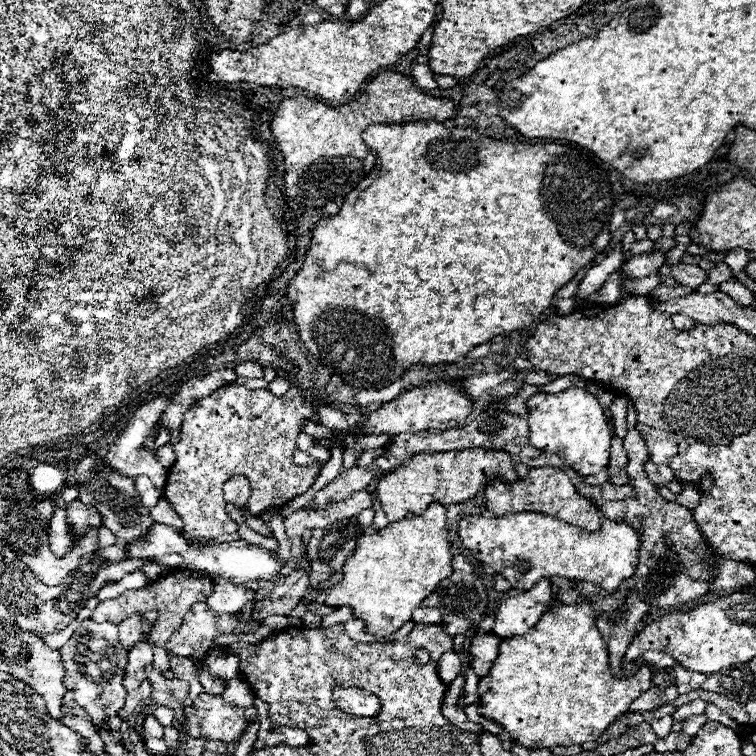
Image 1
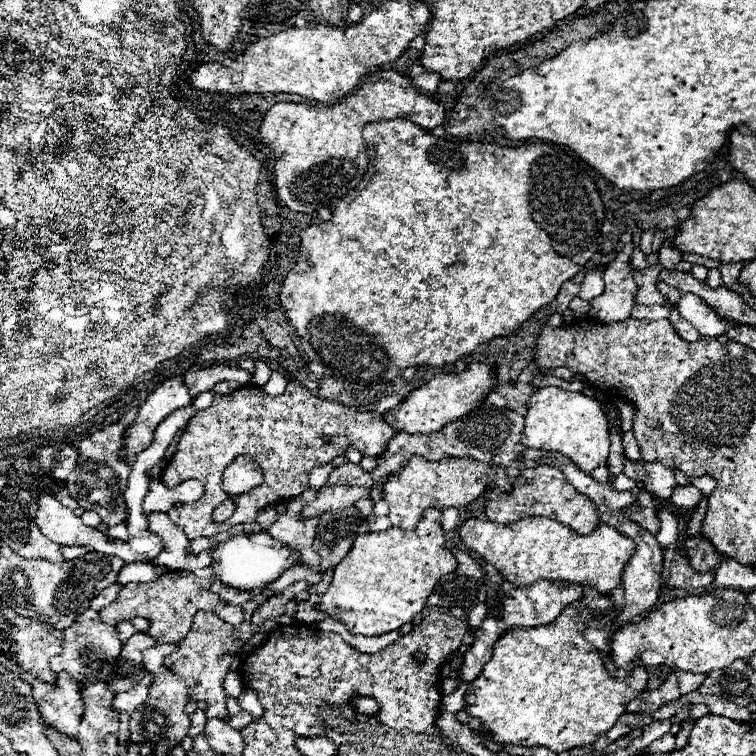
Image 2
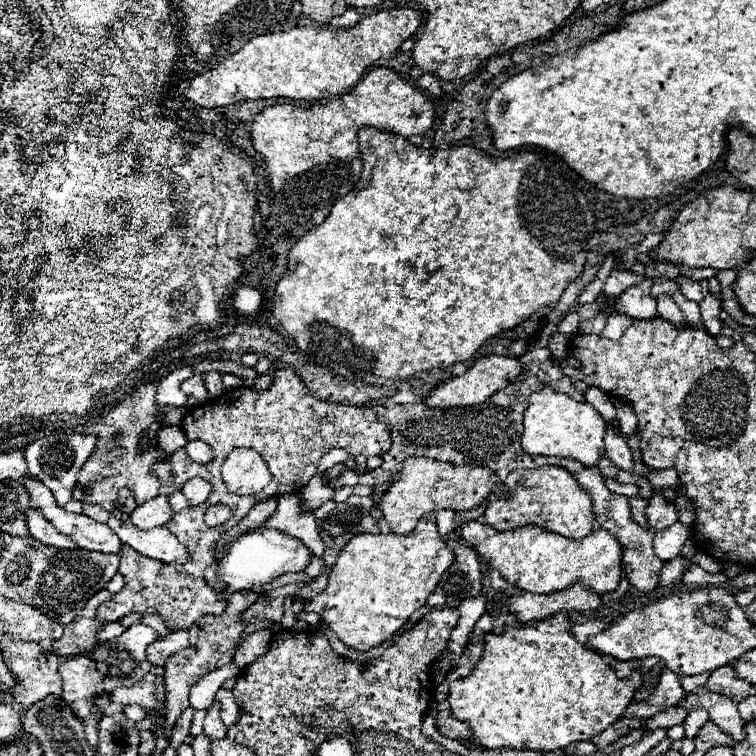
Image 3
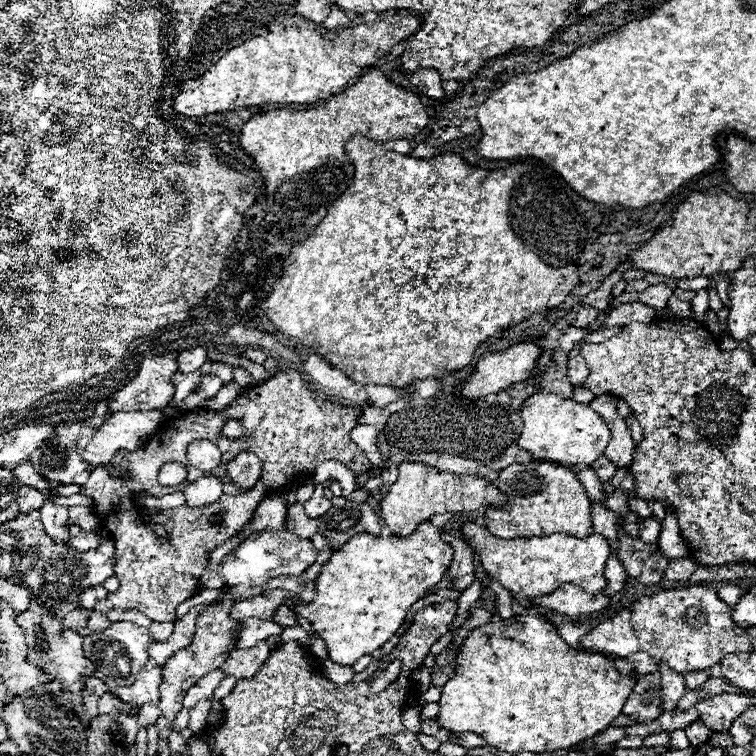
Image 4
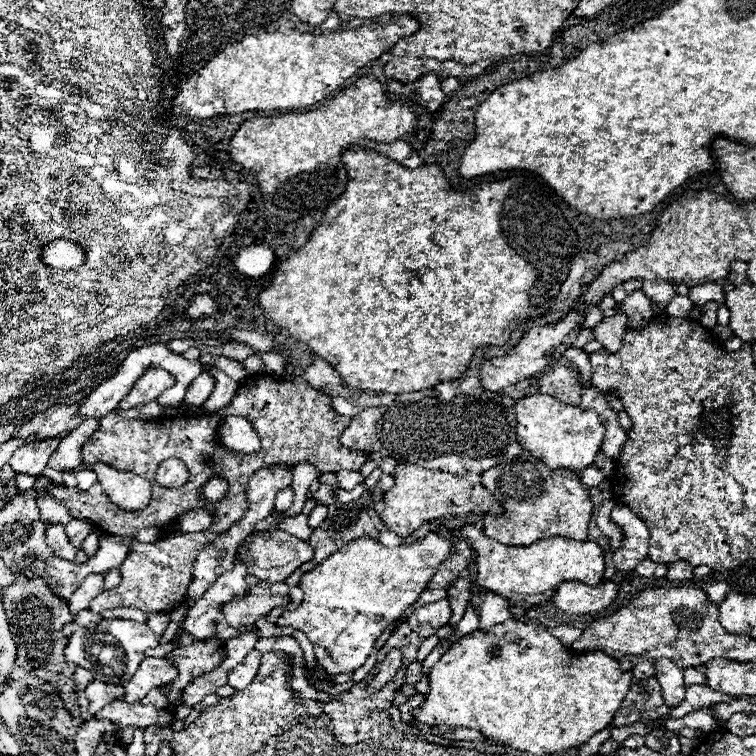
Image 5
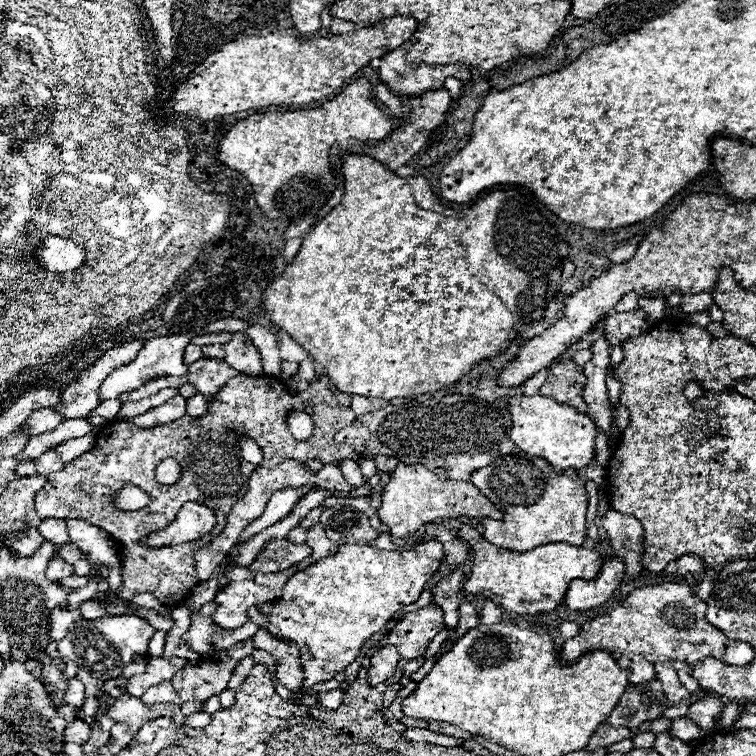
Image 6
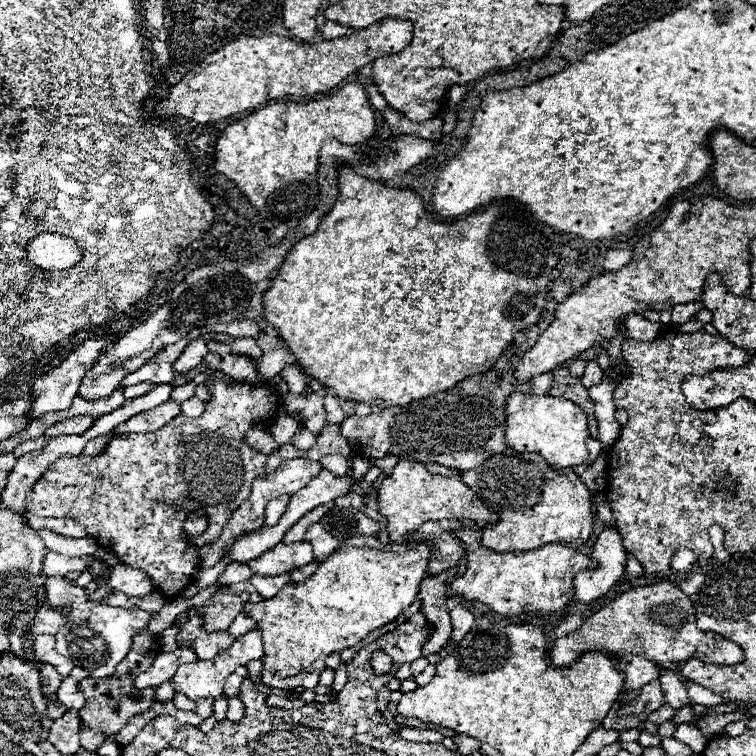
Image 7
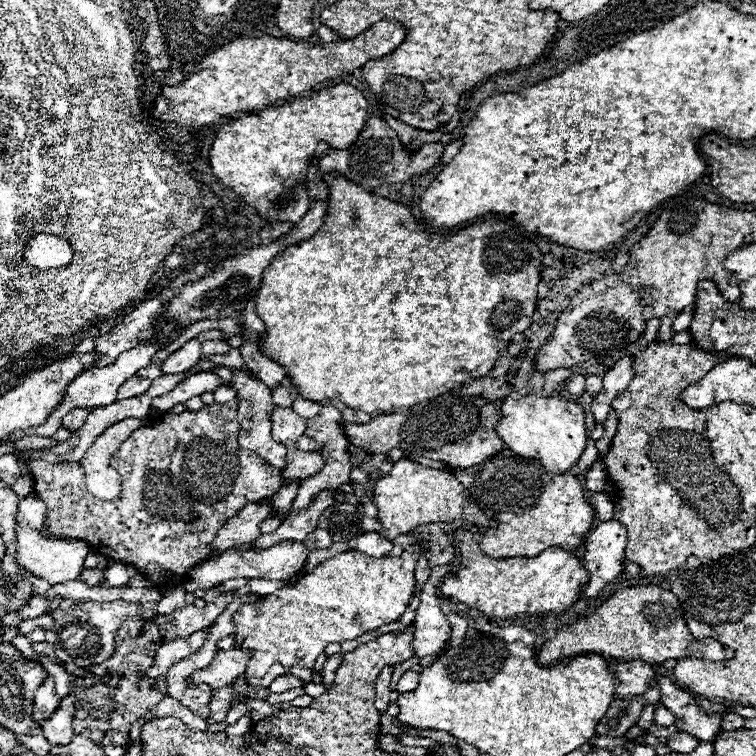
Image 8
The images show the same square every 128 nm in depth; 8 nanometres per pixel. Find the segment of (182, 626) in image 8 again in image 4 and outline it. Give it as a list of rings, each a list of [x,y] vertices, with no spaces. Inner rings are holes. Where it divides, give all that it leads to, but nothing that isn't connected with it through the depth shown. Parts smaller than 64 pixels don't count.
[[[271,589],[264,594],[258,594],[250,600],[240,600],[234,602],[232,610],[230,610],[230,618],[240,622],[244,618],[260,618],[260,620],[270,620],[272,614],[276,612],[276,608],[284,602],[284,598],[293,598],[296,595],[282,589]]]

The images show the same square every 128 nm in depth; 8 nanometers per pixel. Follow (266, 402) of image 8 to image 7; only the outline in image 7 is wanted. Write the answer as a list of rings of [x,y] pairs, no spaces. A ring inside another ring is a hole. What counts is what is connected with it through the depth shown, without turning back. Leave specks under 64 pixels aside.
[[[256,424],[254,428],[250,428],[250,430],[246,432],[246,436],[244,436],[244,442],[246,442],[250,448],[262,452],[262,454],[274,454],[274,452],[280,448],[280,444],[276,444],[276,442],[272,440],[270,430],[268,430],[266,426],[262,426],[262,424]]]

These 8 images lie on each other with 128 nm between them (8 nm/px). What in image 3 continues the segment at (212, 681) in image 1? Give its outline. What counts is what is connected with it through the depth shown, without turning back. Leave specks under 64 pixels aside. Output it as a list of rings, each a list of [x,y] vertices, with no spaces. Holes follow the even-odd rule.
[[[234,592],[230,598],[228,598],[228,606],[224,610],[224,614],[216,616],[216,614],[206,614],[202,616],[200,620],[196,620],[192,626],[190,626],[190,646],[176,652],[174,656],[170,656],[164,664],[164,690],[166,690],[166,702],[164,702],[164,708],[166,708],[166,736],[172,734],[174,730],[174,724],[180,716],[180,712],[184,708],[190,706],[188,702],[188,694],[190,694],[190,688],[202,678],[206,676],[208,672],[212,670],[218,670],[222,668],[224,664],[228,664],[232,658],[234,658],[234,652],[236,648],[240,646],[242,638],[244,638],[244,626],[246,622],[240,620],[240,614],[256,600],[258,594],[254,592]],[[214,702],[214,706],[208,710],[206,722],[204,722],[204,736],[208,736],[210,740],[220,740],[226,736],[226,726],[222,724],[222,720],[218,718],[218,702]]]

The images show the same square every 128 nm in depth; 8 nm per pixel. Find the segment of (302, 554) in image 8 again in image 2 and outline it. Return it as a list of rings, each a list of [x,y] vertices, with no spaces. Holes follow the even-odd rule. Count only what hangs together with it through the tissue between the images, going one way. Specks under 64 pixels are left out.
[[[266,532],[232,536],[230,540],[218,544],[218,548],[212,552],[212,558],[214,558],[212,568],[214,568],[216,578],[238,590],[262,588],[262,586],[274,582],[280,574],[284,574],[294,564],[302,562],[300,552],[292,552],[286,544],[278,542],[276,538],[272,538]]]

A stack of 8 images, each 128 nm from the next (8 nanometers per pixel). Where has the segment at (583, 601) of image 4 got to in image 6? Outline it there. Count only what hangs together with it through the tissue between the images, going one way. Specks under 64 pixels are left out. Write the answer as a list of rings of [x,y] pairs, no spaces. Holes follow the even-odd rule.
[[[606,556],[602,568],[594,580],[572,580],[564,604],[572,610],[588,610],[606,602],[624,578],[624,562],[620,558]]]

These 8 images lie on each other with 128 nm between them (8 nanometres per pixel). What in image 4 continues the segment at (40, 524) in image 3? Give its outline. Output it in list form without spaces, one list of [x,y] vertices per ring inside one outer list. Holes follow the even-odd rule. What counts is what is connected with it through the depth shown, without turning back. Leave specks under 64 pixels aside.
[[[20,486],[18,490],[18,498],[16,504],[20,506],[20,510],[30,510],[30,508],[42,508],[44,504],[44,494],[36,492],[36,488],[32,486]]]

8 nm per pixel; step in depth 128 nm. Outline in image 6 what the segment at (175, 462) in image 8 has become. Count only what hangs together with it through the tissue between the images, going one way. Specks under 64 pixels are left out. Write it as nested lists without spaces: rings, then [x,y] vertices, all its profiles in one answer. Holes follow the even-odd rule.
[[[238,374],[232,380],[228,380],[228,384],[224,384],[218,394],[214,396],[212,402],[208,402],[206,414],[192,418],[192,416],[182,416],[180,420],[174,420],[170,424],[162,424],[156,428],[136,428],[130,422],[110,422],[106,424],[100,432],[98,432],[98,440],[94,444],[94,448],[90,452],[84,452],[82,456],[70,460],[64,470],[60,472],[52,472],[48,474],[46,484],[36,492],[34,496],[34,506],[36,512],[40,516],[40,520],[46,518],[80,518],[86,520],[94,526],[98,526],[100,530],[108,532],[116,542],[118,542],[118,552],[120,552],[120,566],[122,566],[122,586],[120,586],[120,598],[130,602],[134,594],[138,592],[152,592],[164,606],[178,606],[186,600],[186,596],[190,594],[190,590],[198,584],[198,576],[196,576],[196,564],[194,564],[194,554],[196,550],[200,550],[200,546],[206,546],[212,538],[216,538],[220,534],[220,530],[226,526],[226,518],[232,512],[232,506],[248,492],[248,478],[250,474],[258,468],[250,462],[244,462],[240,458],[240,436],[250,436],[262,450],[262,468],[274,468],[284,460],[320,460],[324,464],[336,464],[340,458],[350,458],[350,460],[358,460],[356,452],[348,446],[348,444],[338,444],[334,440],[334,434],[342,428],[346,428],[348,424],[352,424],[352,420],[356,418],[356,414],[350,408],[344,408],[338,404],[338,400],[334,398],[330,386],[328,386],[328,378],[320,378],[316,382],[310,384],[310,388],[302,390],[300,394],[292,394],[288,392],[288,388],[272,378],[272,376],[244,376]],[[294,412],[308,412],[314,420],[314,432],[306,442],[298,442],[292,438],[292,434],[288,432],[288,416]],[[164,458],[174,458],[180,468],[182,468],[182,476],[176,484],[166,486],[166,484],[158,484],[154,470],[156,466],[164,460]],[[126,484],[134,484],[138,488],[142,488],[148,496],[150,502],[148,506],[134,510],[134,512],[124,512],[124,510],[116,510],[114,508],[114,500],[116,494],[126,486]],[[184,502],[198,502],[206,508],[210,508],[216,516],[216,528],[202,536],[200,540],[194,542],[186,542],[176,546],[160,546],[160,548],[144,548],[138,542],[144,536],[150,536],[152,532],[160,530],[162,526],[172,524],[172,520],[176,520],[180,508],[184,506]]]

